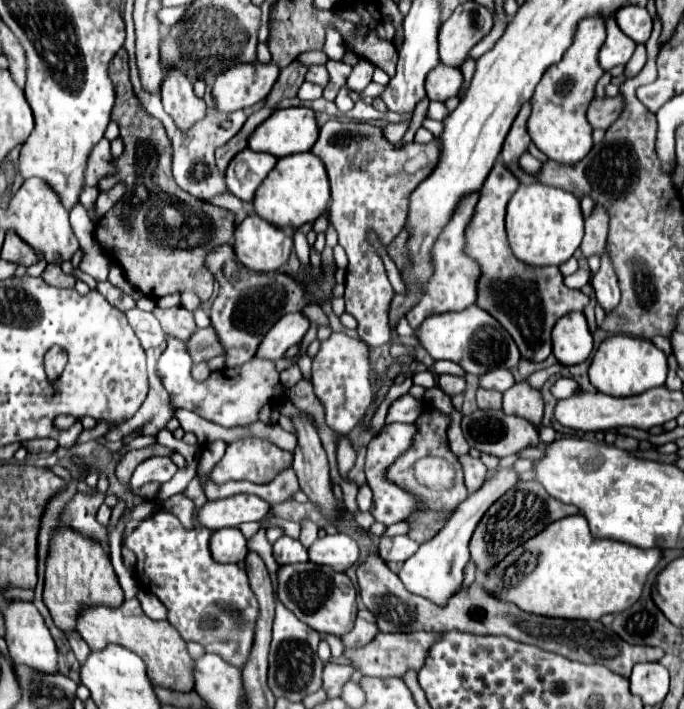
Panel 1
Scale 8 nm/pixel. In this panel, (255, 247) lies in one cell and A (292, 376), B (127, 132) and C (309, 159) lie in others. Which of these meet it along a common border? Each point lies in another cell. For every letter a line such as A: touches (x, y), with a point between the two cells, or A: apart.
A: apart
B: touches (233, 235)
C: touches (269, 222)

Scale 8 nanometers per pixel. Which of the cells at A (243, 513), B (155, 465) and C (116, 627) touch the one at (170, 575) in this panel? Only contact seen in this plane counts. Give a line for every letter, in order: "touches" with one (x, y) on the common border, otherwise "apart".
A: touches (206, 528)
B: apart
C: touches (176, 630)

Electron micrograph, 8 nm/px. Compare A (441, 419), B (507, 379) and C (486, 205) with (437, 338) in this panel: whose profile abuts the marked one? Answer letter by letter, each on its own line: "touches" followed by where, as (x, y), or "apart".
A: apart
B: touches (494, 369)
C: touches (502, 326)

